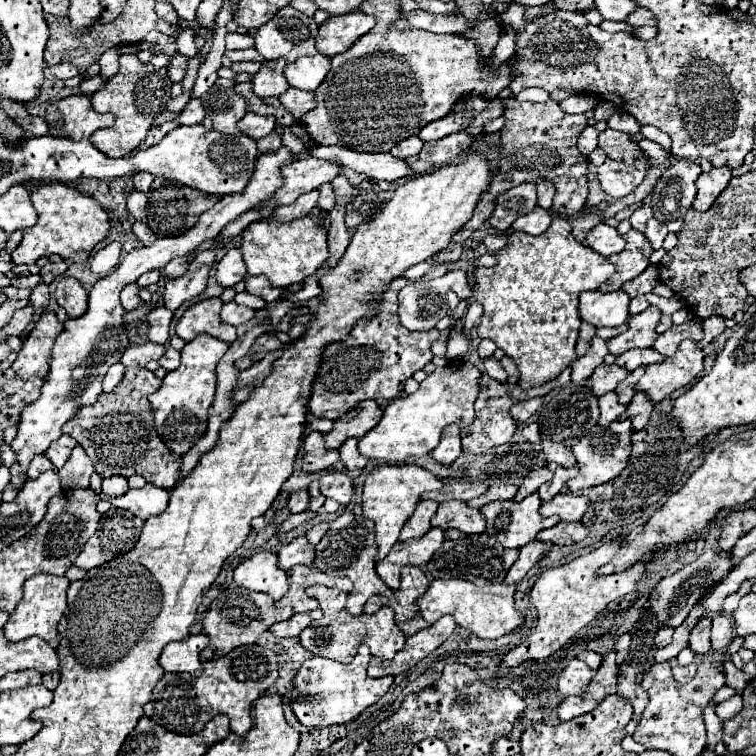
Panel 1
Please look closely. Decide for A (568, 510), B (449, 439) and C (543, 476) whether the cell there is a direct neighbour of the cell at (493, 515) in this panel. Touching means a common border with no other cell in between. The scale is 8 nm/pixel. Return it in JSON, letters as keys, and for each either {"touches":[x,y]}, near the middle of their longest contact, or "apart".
{"A":{"touches":[547,516]},"B":"apart","C":{"touches":[524,497]}}

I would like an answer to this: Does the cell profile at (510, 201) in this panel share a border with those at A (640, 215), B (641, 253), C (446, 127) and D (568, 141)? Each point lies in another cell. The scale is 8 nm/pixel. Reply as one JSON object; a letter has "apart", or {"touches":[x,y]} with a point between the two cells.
{"A":"apart","B":"apart","C":"apart","D":{"touches":[505,192]}}

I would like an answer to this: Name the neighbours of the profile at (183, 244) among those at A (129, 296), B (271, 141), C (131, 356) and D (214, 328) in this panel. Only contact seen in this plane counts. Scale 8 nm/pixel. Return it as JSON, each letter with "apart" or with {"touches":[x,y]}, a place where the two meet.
{"A":{"touches":[120,293]},"B":{"touches":[271,150]},"C":{"touches":[124,353]},"D":"apart"}

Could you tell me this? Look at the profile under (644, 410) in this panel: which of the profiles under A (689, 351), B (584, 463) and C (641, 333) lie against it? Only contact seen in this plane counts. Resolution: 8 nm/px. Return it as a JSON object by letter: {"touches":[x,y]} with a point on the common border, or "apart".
{"A":{"touches":[646,396]},"B":{"touches":[629,422]},"C":"apart"}

